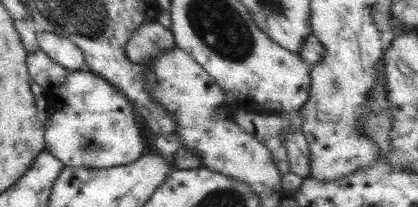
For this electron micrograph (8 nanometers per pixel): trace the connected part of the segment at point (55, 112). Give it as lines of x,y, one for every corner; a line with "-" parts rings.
86,68
70,71
60,88
46,93
49,118
45,122
46,150
69,167
123,166
143,156
143,138
133,106
123,92

